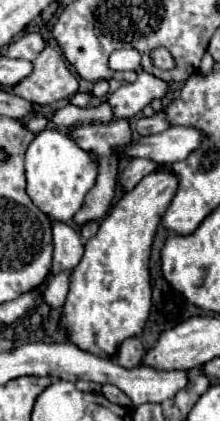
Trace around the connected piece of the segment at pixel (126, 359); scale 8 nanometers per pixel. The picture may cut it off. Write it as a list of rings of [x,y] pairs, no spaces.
[[[138,336],[126,338],[116,354],[116,362],[120,362],[120,366],[140,366],[144,356],[144,346],[142,340]]]

